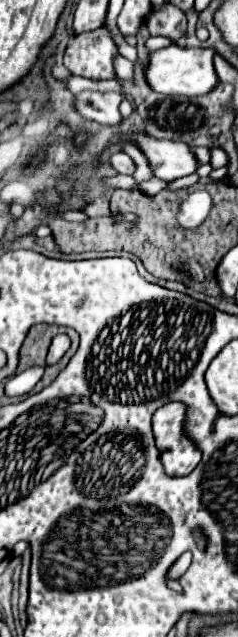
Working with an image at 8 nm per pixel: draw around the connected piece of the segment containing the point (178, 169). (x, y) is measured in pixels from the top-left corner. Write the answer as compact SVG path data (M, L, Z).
M131 135L121 137L123 141L137 141L141 151L147 155L149 163L153 165L153 171L159 179L171 181L185 175L191 175L199 169L199 161L193 153L193 147L189 147L183 141L167 141L167 139L155 139L149 135Z

